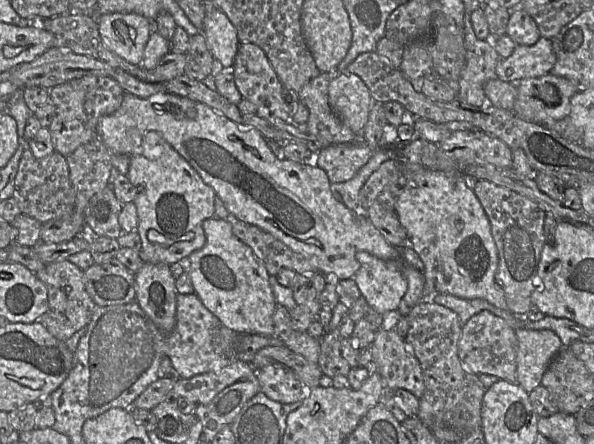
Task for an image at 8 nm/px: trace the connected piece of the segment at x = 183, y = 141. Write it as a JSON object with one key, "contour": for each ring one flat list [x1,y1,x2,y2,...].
{"contour":[[169,92,156,93,148,98,125,93,120,107,113,114,103,116,97,125,97,135,111,154,143,155,149,132,158,132,189,162,202,180,214,189,229,213,272,234,308,259,324,276,335,281,353,279,360,267,356,254,367,252,382,260,401,263,403,276,407,280,407,291,398,308,402,316,406,316,422,301,425,285,423,272,403,262,401,250,385,240,366,217,365,211,354,212,334,196,326,172,314,162,279,160,268,147,266,138,254,127,241,126,204,103]]}

